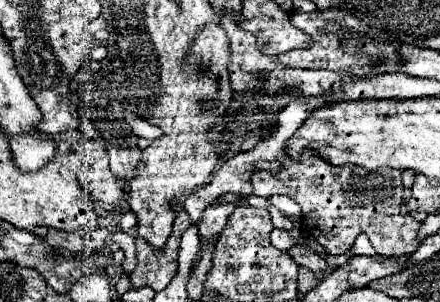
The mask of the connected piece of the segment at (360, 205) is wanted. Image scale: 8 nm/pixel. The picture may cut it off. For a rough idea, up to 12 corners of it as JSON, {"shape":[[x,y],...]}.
{"shape":[[304,151],[256,171],[254,195],[290,195],[330,255],[366,233],[378,255],[412,255],[402,171],[330,167]]}

